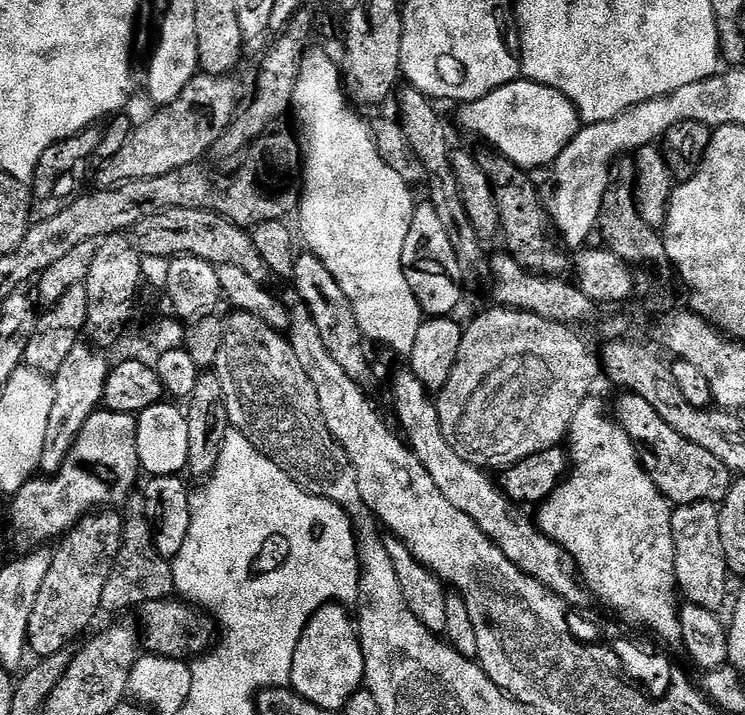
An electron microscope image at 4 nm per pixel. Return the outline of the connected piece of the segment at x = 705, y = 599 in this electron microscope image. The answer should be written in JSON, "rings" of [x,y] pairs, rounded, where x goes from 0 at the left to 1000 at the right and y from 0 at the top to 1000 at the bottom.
{"rings":[[[918,705],[902,717],[902,751],[907,754],[907,815],[923,832],[925,846],[965,857],[966,848],[977,839],[977,787],[966,751],[966,712],[956,705]]]}

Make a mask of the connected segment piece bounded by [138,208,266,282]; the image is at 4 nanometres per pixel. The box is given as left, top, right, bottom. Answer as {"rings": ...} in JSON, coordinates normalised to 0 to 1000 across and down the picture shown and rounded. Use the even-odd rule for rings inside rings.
{"rings":[[[230,291],[217,294],[201,305],[196,305],[185,315],[185,340],[200,359],[223,358],[221,361],[259,358],[263,362],[274,364],[281,372],[309,372],[323,373],[330,383],[338,385],[344,392],[353,393],[357,386],[357,376],[346,350],[341,344],[337,329],[329,320],[321,319],[313,308],[305,308],[290,297],[279,297],[275,291]]]}

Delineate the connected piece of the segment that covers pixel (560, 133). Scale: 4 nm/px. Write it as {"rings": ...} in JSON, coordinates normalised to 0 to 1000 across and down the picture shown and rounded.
{"rings":[[[694,109],[652,131],[644,140],[630,140],[617,157],[617,173],[634,190],[656,196],[659,206],[683,231],[698,238],[734,236],[760,210],[781,178],[779,158],[768,138],[749,123],[715,112]]]}

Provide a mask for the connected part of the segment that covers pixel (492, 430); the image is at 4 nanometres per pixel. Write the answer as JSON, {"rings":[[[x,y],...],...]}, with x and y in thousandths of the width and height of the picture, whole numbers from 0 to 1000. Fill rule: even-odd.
{"rings":[[[662,429],[656,436],[646,435],[623,459],[609,517],[588,548],[588,572],[599,618],[604,618],[626,646],[651,657],[675,657],[719,632],[748,625],[761,611],[776,568],[791,558],[793,548],[789,547],[800,531],[803,515],[800,509],[789,509],[784,481],[764,455],[690,431]],[[722,548],[728,548],[728,554],[719,554],[725,562],[714,565],[714,554]]]}

